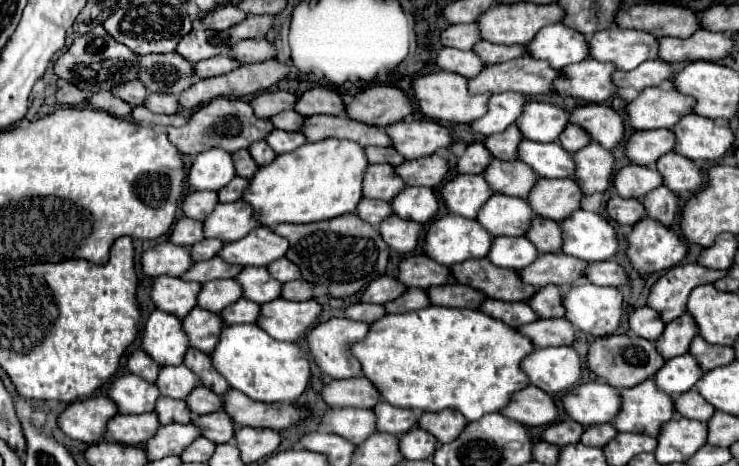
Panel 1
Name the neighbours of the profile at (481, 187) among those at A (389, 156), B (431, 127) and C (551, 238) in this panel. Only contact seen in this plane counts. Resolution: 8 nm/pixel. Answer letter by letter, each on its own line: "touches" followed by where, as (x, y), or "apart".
A: apart
B: apart
C: apart

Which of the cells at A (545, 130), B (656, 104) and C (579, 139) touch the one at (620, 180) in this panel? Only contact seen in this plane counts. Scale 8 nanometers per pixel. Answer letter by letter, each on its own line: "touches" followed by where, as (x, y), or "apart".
A: apart
B: apart
C: apart

